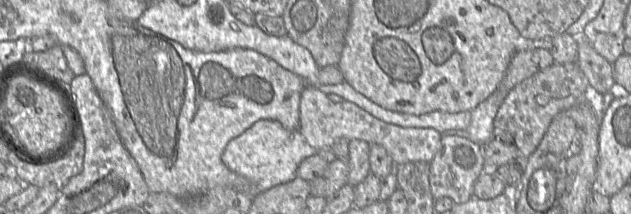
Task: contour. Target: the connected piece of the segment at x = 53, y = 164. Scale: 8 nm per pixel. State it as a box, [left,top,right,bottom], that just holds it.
[16,117,84,189]

